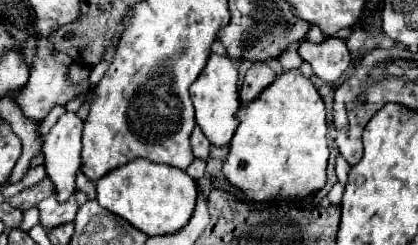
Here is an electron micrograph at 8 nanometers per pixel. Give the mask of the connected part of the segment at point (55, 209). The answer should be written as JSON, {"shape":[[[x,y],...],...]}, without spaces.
{"shape":[[[50,195],[48,199],[42,199],[36,207],[40,211],[40,225],[44,229],[52,229],[52,227],[58,227],[64,223],[72,223],[76,217],[76,211],[78,211],[74,195],[66,203],[58,203],[56,197]]]}

